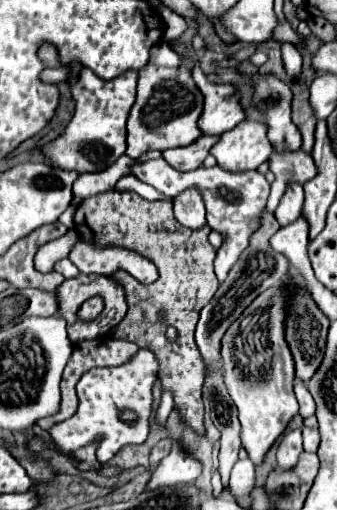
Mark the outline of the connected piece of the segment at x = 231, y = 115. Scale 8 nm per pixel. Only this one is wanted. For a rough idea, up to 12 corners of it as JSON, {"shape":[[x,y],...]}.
{"shape":[[192,77],[204,95],[200,129],[220,135],[244,119],[232,85]]}

